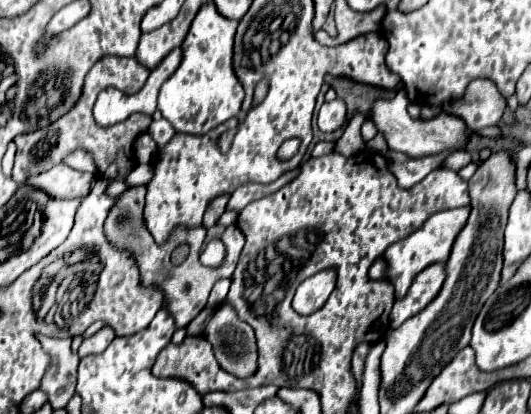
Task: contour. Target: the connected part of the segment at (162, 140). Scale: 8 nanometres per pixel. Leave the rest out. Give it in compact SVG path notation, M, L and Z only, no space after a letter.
M162 118L162 120L158 120L158 122L152 122L150 134L152 134L152 138L156 140L158 150L162 150L162 148L168 144L168 138L172 138L176 132L174 132L172 126Z

